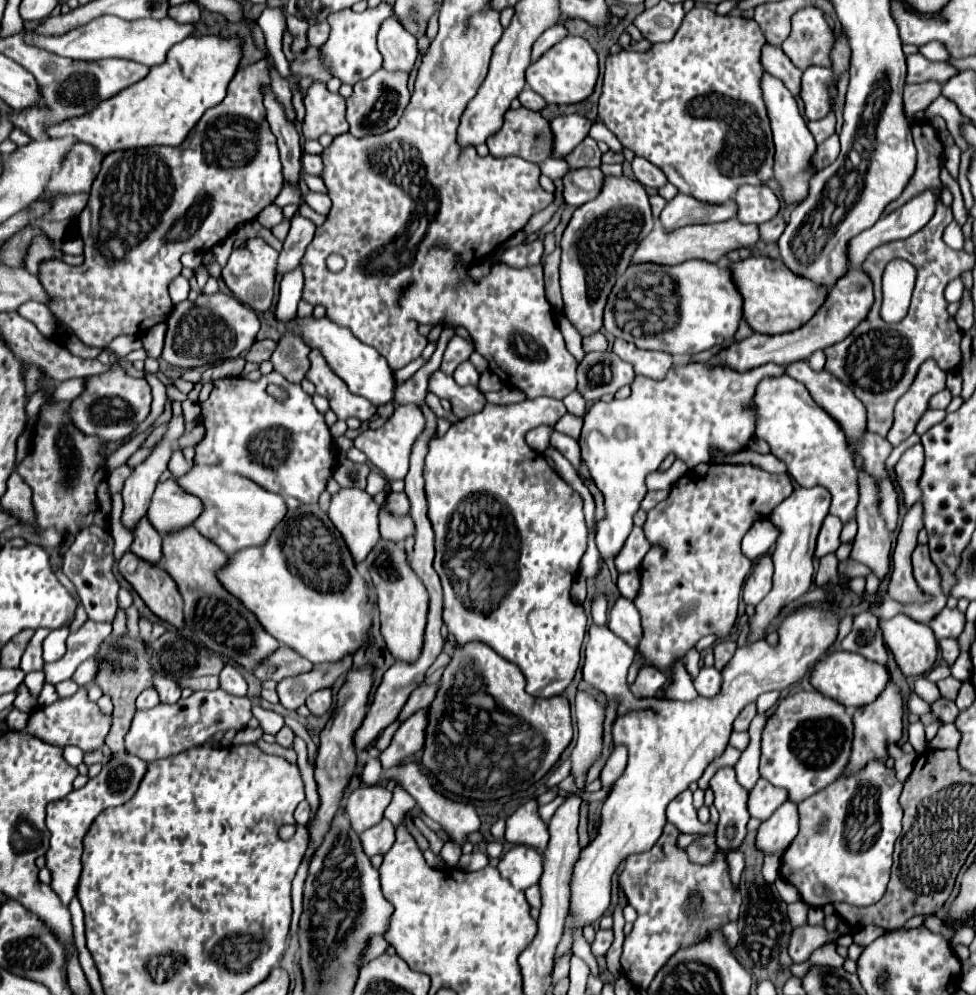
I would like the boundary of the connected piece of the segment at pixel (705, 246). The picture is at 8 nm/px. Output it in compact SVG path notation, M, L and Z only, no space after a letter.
M735 218L717 224L705 224L705 226L685 226L671 234L665 234L661 226L655 226L653 232L635 250L633 262L655 262L655 264L669 264L669 266L695 260L695 258L707 262L719 262L727 252L739 248L753 248L757 242L759 242L759 226L741 224Z

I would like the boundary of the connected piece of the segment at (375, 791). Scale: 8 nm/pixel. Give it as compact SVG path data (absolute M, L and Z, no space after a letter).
M363 786L357 788L345 804L345 814L351 822L351 828L361 834L367 828L375 826L383 818L383 810L391 802L391 792L385 786Z

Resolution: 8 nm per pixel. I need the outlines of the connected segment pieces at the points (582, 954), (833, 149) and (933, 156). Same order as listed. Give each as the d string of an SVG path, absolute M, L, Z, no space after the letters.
M577 926L577 928L573 928L573 954L575 956L579 956L581 960L585 960L587 962L587 966L591 968L591 972L595 974L595 976L599 976L599 966L597 966L597 958L593 956L593 952L591 952L591 946L589 946L589 942L585 940L585 936L583 936L583 930Z
M833 134L833 136L827 138L823 144L817 146L817 150L815 150L813 158L811 158L811 160L813 160L811 170L813 170L813 172L819 172L821 168L829 166L829 164L837 158L837 154L839 154L839 136Z
M915 122L913 130L915 130L913 142L917 146L917 170L905 188L905 196L891 202L885 208L885 214L897 210L899 206L903 206L911 198L923 194L925 190L939 188L939 184L941 184L939 158L943 156L943 144L937 138L937 130L929 122Z

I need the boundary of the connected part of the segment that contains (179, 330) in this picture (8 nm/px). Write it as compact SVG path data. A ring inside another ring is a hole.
M199 294L195 302L183 300L173 306L167 318L167 334L161 358L177 368L199 368L235 358L249 350L259 332L259 318L253 308L241 304L231 294Z

